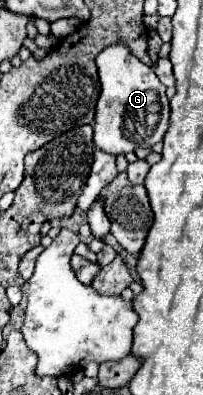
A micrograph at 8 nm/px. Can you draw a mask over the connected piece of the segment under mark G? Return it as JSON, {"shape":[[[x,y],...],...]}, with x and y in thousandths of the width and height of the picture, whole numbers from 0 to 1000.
{"shape":[[[616,111],[527,116],[478,142],[498,243],[468,278],[468,370],[527,390],[626,390],[675,375],[744,375],[833,329],[833,248],[754,172],[665,147]]]}

